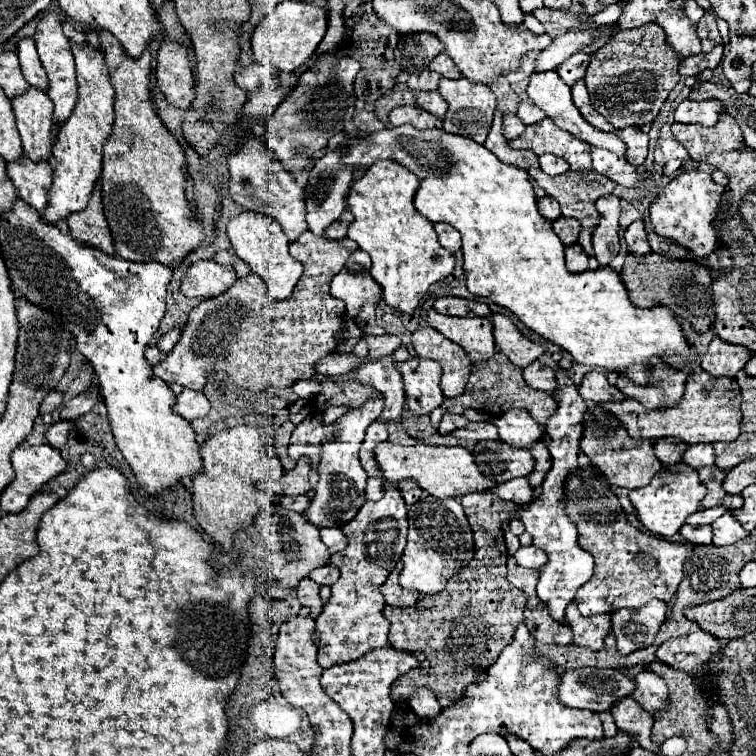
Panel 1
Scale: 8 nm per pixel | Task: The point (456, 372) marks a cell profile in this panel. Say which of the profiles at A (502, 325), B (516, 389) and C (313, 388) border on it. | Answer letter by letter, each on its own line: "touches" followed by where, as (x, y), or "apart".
A: apart
B: touches (465, 384)
C: apart

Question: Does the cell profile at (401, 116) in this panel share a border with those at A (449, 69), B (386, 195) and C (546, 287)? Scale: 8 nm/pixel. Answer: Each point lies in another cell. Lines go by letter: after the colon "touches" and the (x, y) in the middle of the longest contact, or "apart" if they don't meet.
A: apart
B: apart
C: touches (415, 126)

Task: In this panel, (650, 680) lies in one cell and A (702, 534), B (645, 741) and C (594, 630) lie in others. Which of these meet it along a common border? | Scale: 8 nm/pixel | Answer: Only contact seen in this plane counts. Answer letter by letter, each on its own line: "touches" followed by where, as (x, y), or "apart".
A: apart
B: touches (641, 705)
C: apart

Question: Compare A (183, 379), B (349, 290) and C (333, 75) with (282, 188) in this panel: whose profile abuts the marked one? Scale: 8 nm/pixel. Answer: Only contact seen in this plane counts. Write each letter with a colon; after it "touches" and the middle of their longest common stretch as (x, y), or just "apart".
A: touches (299, 236)
B: apart
C: touches (284, 167)

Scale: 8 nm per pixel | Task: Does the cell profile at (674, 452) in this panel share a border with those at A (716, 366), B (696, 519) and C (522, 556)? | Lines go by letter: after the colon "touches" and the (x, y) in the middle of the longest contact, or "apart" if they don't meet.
A: apart
B: apart
C: apart

